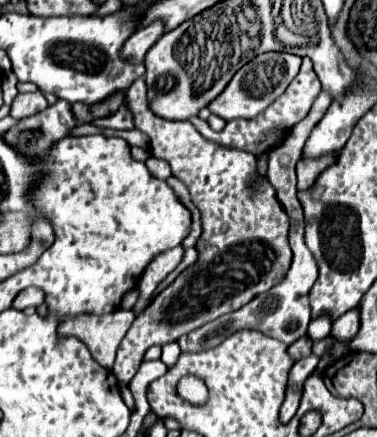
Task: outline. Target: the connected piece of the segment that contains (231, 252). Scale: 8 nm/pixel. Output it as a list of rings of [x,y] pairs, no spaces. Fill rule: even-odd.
[[[142,78],[130,86],[126,102],[134,112],[136,128],[150,138],[152,154],[166,160],[172,174],[188,186],[192,202],[202,214],[204,230],[196,246],[200,252],[198,262],[164,288],[144,314],[136,316],[118,346],[112,374],[120,384],[130,382],[150,346],[176,342],[198,326],[246,306],[252,298],[282,281],[292,262],[288,214],[274,198],[274,190],[266,188],[266,182],[260,178],[267,177],[268,152],[256,156],[254,162],[254,156],[244,150],[226,148],[202,138],[188,120],[172,122],[156,116],[148,106],[146,84]],[[250,182],[254,182],[254,190],[250,190]]]

